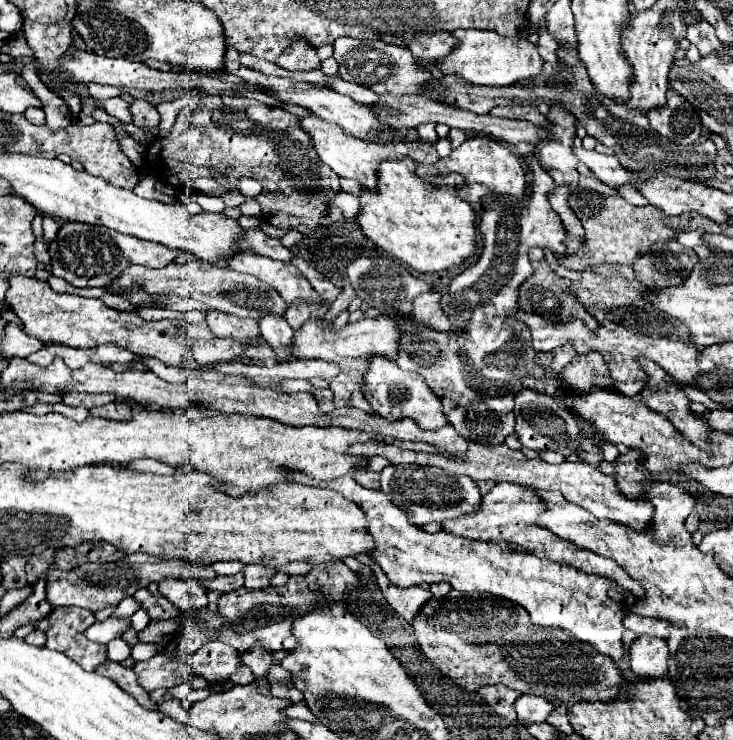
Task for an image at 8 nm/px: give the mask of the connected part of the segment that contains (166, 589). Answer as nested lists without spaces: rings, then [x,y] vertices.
[[[165,579],[159,583],[159,593],[173,601],[183,613],[193,613],[207,607],[207,589],[197,579]]]

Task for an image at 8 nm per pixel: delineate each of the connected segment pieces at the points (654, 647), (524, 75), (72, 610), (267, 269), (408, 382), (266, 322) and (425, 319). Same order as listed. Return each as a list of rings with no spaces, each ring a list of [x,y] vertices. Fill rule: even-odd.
[[[639,637],[629,647],[631,657],[631,669],[637,677],[665,677],[667,675],[667,661],[669,661],[669,649],[663,639],[655,637]]]
[[[457,29],[453,31],[461,43],[439,61],[443,73],[451,75],[457,73],[459,77],[467,79],[473,85],[527,85],[535,77],[541,75],[541,57],[537,47],[527,37],[501,37],[495,31],[481,31],[481,29]]]
[[[55,607],[49,613],[47,649],[61,651],[77,661],[85,671],[95,671],[107,659],[107,647],[85,637],[85,629],[95,623],[95,615],[81,607]]]
[[[237,253],[237,257],[229,263],[231,269],[255,275],[259,281],[277,289],[277,293],[291,305],[293,301],[313,301],[323,303],[319,293],[309,285],[305,275],[291,263],[273,261],[255,253]]]
[[[373,357],[371,359],[371,371],[363,377],[365,379],[365,397],[371,403],[373,411],[381,417],[389,419],[413,419],[421,429],[441,429],[447,425],[447,417],[441,409],[441,399],[421,381],[419,373],[413,371],[401,371],[395,361],[389,361],[385,357]]]
[[[267,315],[263,319],[259,319],[259,329],[265,341],[269,341],[269,345],[273,345],[273,349],[281,351],[277,355],[277,363],[291,363],[297,357],[289,357],[289,353],[285,353],[285,349],[289,349],[289,341],[293,339],[293,329],[287,325],[285,317],[277,317],[277,315]]]
[[[423,293],[413,301],[413,321],[421,321],[423,325],[429,325],[437,331],[455,331],[455,327],[449,323],[447,315],[441,309],[441,293]]]

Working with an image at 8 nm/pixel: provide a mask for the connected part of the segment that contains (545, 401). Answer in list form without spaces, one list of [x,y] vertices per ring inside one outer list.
[[[525,389],[521,391],[521,395],[515,397],[515,417],[517,417],[515,433],[519,435],[525,447],[535,451],[559,451],[563,455],[583,451],[579,445],[579,439],[581,439],[579,423],[557,399],[543,397],[543,393],[533,393]]]

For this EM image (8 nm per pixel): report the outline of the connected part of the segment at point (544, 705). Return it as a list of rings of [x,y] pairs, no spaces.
[[[523,695],[515,703],[519,721],[529,721],[529,723],[543,723],[549,713],[553,711],[553,703],[539,697],[539,695]]]

